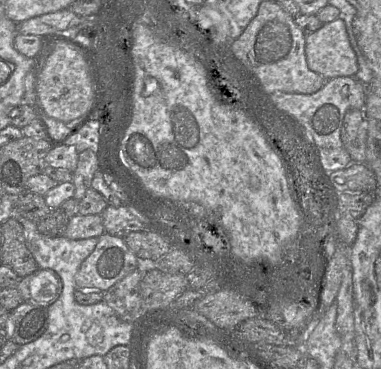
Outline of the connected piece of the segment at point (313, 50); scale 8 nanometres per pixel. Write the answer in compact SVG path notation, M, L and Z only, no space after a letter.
M340 18L306 37L305 54L308 68L326 80L355 77L358 71L356 55Z

